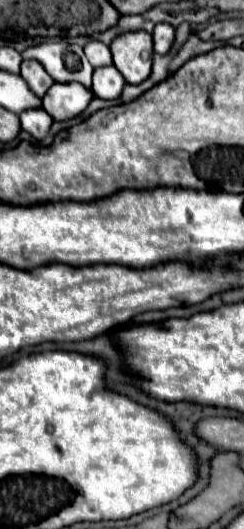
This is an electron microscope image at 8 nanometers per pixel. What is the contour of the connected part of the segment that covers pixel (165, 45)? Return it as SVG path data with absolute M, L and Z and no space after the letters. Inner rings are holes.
M159 23L153 31L153 43L155 43L155 53L159 55L167 55L171 45L175 41L175 27L169 23Z

